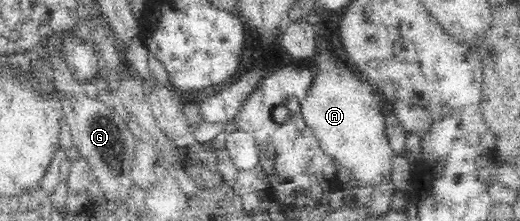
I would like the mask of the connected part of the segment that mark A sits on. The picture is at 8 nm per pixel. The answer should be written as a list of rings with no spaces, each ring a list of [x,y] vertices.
[[[320,45],[318,54],[313,58],[312,69],[316,72],[316,80],[310,87],[306,98],[301,102],[303,119],[312,132],[318,137],[322,150],[333,158],[338,166],[346,166],[351,170],[350,188],[359,186],[376,186],[382,182],[382,176],[392,174],[392,158],[396,154],[391,149],[386,136],[385,115],[382,113],[381,97],[364,79],[360,78],[352,66],[340,61],[328,45]]]

